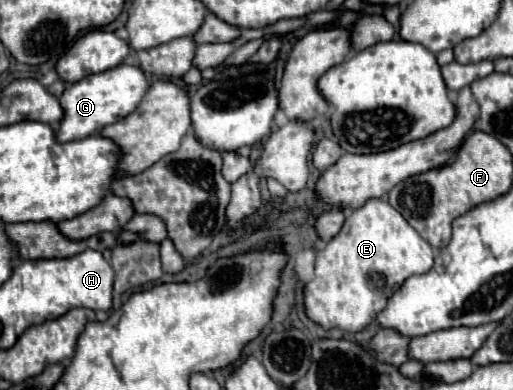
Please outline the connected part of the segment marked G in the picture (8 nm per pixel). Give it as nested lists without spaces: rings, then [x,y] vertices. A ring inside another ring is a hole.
[[[118,65],[118,67],[108,69],[104,73],[88,75],[78,83],[68,85],[60,97],[64,117],[58,123],[56,139],[60,143],[66,143],[66,141],[76,141],[76,139],[96,135],[102,127],[116,123],[116,121],[124,119],[126,115],[130,115],[138,107],[138,103],[142,101],[146,89],[148,89],[146,77],[134,65]]]

